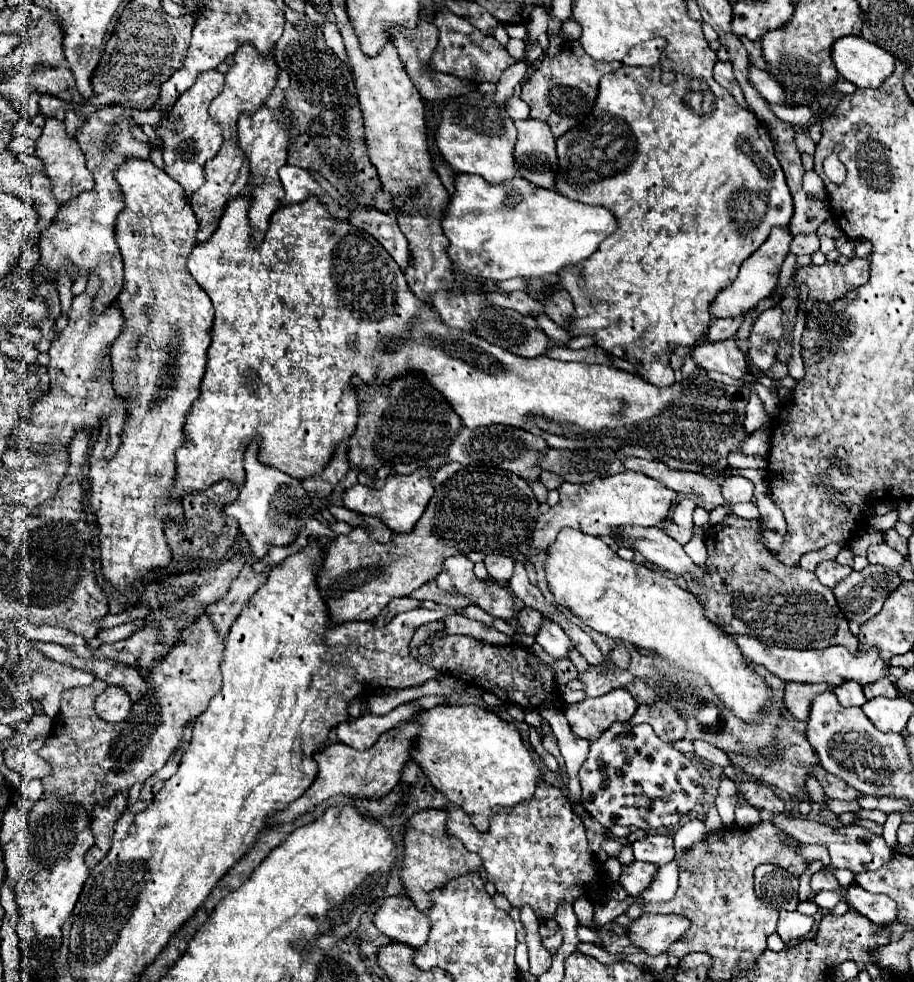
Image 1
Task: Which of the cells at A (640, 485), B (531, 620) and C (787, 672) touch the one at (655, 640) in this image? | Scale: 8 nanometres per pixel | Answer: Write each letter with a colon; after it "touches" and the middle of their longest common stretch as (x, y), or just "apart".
A: touches (572, 528)
B: apart
C: touches (738, 648)

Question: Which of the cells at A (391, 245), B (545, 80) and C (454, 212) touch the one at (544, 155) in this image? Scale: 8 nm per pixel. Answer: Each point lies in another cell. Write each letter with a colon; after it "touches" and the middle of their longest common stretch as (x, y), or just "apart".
A: apart
B: touches (545, 123)
C: touches (534, 183)

